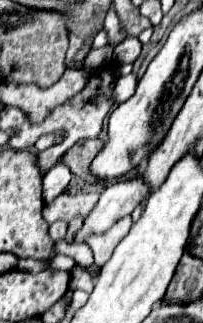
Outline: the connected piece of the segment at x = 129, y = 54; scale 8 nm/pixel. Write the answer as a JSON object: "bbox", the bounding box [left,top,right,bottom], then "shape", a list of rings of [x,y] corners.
{"bbox":[115,38,141,64],"shape":[[[127,38],[115,48],[115,62],[117,64],[131,64],[141,54],[141,42],[137,38]]]}

